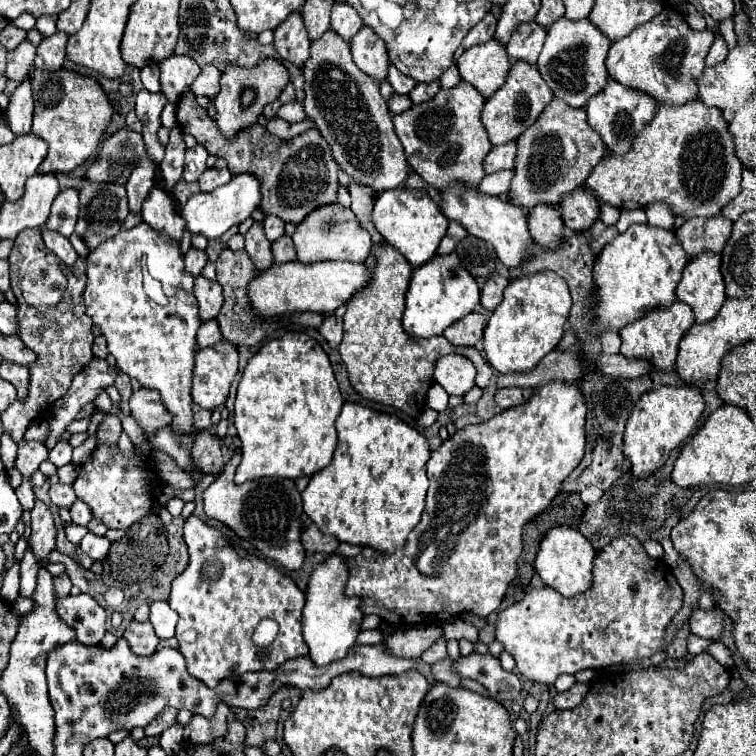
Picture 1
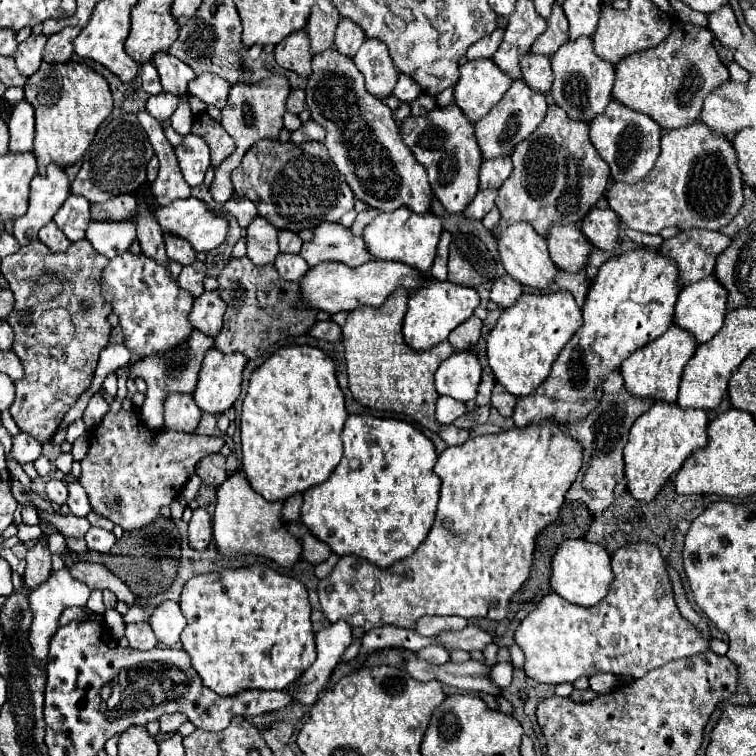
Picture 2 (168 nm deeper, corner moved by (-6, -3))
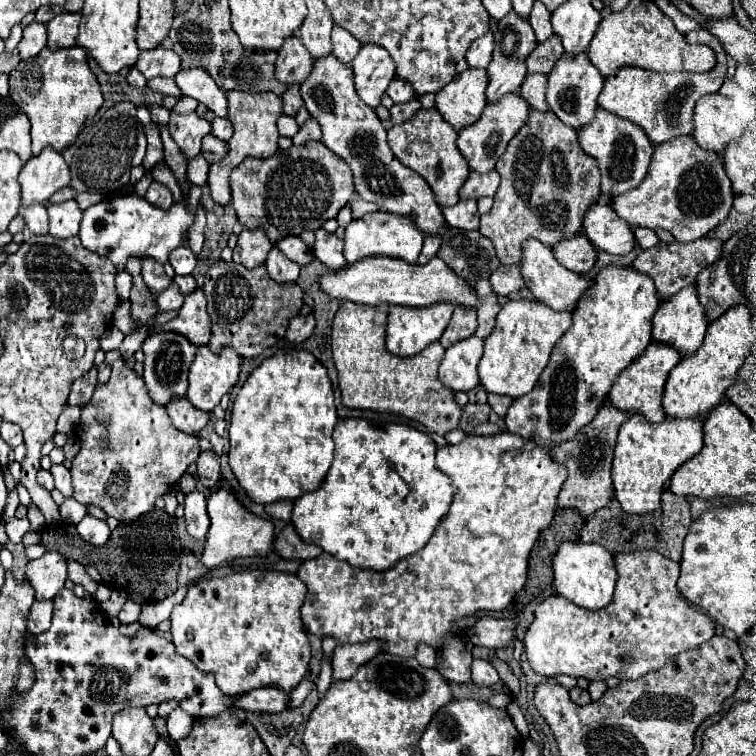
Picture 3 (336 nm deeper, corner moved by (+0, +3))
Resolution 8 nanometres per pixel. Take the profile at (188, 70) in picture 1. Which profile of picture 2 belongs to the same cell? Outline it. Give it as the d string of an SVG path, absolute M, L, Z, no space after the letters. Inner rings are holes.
M157 53L153 57L153 65L159 71L163 91L171 95L183 95L187 91L189 81L195 79L195 73L191 71L191 67L187 67L183 61L175 59L169 53Z

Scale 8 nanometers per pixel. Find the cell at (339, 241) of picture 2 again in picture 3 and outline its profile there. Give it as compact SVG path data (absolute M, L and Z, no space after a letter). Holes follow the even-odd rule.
M323 227L315 231L315 245L311 253L315 259L319 259L327 269L341 269L347 265L345 255L343 255L345 241L339 239L335 233L327 233Z

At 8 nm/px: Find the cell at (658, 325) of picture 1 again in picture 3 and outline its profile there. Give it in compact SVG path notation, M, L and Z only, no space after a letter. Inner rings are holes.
M651 341L647 345L647 349L643 351L641 357L637 357L635 361L631 361L621 373L619 377L615 379L611 391L609 391L609 401L617 407L617 409L623 409L623 411L639 411L647 417L647 421L651 423L657 423L657 421L663 421L665 419L665 411L663 411L663 405L661 405L661 399L663 399L663 389L665 389L665 381L669 377L669 371L679 363L681 355L677 353L675 347L667 345L667 343L657 343L657 341Z

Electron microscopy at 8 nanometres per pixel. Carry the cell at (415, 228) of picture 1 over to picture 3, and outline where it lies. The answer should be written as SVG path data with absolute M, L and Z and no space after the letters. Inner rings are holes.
M375 211L375 213L367 213L361 219L353 219L345 229L345 259L349 265L363 257L371 257L371 255L399 257L409 263L417 263L421 249L423 249L423 231L417 229L411 217Z

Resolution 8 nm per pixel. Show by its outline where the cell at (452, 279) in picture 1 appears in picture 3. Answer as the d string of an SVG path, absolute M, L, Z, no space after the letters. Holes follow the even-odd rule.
M391 305L387 317L387 349L399 357L411 357L425 349L429 343L437 341L445 327L449 325L449 317L453 315L455 305L429 305L429 309L417 309L407 305Z

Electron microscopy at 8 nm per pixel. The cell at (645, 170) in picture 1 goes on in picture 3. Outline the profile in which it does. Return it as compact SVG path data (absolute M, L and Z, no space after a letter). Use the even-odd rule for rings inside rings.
M691 135L655 145L651 165L637 189L613 197L615 213L631 227L667 229L677 241L689 243L715 229L733 207L733 187L719 153L701 149Z

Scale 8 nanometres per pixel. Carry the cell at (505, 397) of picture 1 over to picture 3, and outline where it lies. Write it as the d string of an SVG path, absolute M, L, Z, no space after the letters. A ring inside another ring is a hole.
M607 265L603 267L591 287L583 293L581 301L577 303L573 311L573 325L571 329L557 341L553 347L549 365L543 369L537 385L533 387L531 393L525 397L519 397L513 401L505 415L507 431L521 435L525 439L535 441L537 445L549 445L555 447L567 439L571 439L581 427L593 421L597 415L597 409L605 403L607 393L615 381L615 377L633 361L639 357L645 347L651 343L651 321L653 315L657 313L661 299L657 297L657 289L653 289L653 279L645 277L645 273L637 273L633 267L617 267L617 265Z

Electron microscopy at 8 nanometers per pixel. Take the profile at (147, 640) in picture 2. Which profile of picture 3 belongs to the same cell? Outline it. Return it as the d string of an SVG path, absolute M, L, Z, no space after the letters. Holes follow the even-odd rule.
M127 599L127 603L119 611L119 621L121 623L135 623L139 619L139 611L141 611L141 607L137 603L133 603L131 599Z

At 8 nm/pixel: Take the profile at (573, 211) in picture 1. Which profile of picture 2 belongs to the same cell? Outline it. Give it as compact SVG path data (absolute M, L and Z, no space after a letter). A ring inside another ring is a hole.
M593 207L589 211L589 215L581 221L581 231L585 233L585 237L603 251L613 251L621 237L619 237L619 229L621 229L621 221L615 215L615 211L607 209L599 209Z

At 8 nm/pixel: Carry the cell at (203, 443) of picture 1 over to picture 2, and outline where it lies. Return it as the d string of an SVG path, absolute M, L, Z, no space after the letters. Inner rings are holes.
M213 453L213 455L203 457L203 459L197 463L195 473L201 477L201 481L203 481L205 485L219 487L219 485L227 479L225 457L223 457L221 453Z

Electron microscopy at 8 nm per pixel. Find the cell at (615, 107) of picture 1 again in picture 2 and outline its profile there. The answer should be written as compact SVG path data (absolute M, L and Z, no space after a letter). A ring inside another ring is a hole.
M611 99L611 103L607 105L607 111L603 115L597 115L589 123L589 139L599 151L599 155L607 161L611 169L611 179L619 183L635 185L647 177L647 173L651 171L659 155L661 127L655 125L655 121L649 119L647 115L627 109L619 101Z

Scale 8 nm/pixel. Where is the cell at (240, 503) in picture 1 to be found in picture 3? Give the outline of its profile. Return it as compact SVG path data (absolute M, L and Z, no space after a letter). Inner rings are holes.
M227 489L213 491L207 497L207 513L211 517L211 527L209 527L209 539L205 541L205 551L203 551L205 567L215 569L237 557L265 557L271 553L273 541L275 541L273 523L245 509L231 491Z

